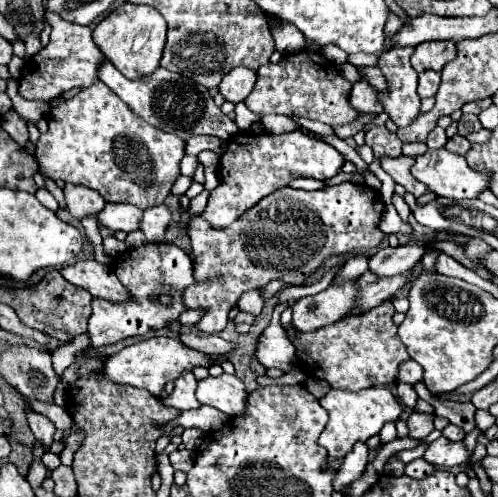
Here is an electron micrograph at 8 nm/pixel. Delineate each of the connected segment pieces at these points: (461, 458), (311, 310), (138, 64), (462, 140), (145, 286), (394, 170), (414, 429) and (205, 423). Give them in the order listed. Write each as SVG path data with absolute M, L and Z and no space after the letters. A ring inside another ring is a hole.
M440 436L438 440L434 440L428 446L424 460L438 466L438 468L454 468L454 466L466 464L468 456L470 454L468 454L464 442L452 442L452 440Z
M352 278L342 284L330 284L326 290L314 296L296 300L292 306L294 328L300 332L308 332L342 320L356 306L356 294L358 284L356 278Z
M124 2L110 12L92 32L92 38L104 58L108 58L126 78L142 78L160 66L160 54L166 42L166 22L150 6Z
M456 134L454 137L448 139L445 148L454 154L464 156L470 149L470 142L465 137Z
M160 242L160 244L144 244L140 248L126 250L114 260L112 272L118 276L118 280L130 294L130 300L128 302L108 302L102 298L92 300L88 334L94 348L120 342L130 336L142 336L150 330L166 328L168 324L176 322L178 316L186 310L182 294L192 284L192 260L176 244ZM160 296L168 296L170 304L168 306L162 304Z
M384 156L384 158L380 158L380 166L382 166L382 170L386 170L386 172L394 178L396 184L404 186L404 188L406 188L410 194L414 194L416 198L422 196L422 194L428 190L428 188L426 188L422 182L418 182L418 180L412 176L412 172L410 172L410 168L414 166L414 158L410 158L410 156L388 158L388 156Z
M414 412L410 418L408 418L408 428L410 428L410 438L416 438L416 440L422 440L426 438L432 430L434 430L434 416L432 414L418 414Z
M200 406L198 410L182 412L176 420L172 420L168 426L164 426L164 434L168 434L174 424L180 424L184 428L200 428L204 432L212 432L212 430L222 428L224 422L226 422L226 416L220 410L210 408L210 406Z

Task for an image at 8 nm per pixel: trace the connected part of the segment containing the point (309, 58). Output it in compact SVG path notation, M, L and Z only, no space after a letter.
M300 50L296 54L284 54L278 64L264 64L258 68L258 82L244 104L260 114L284 114L284 116L304 116L310 120L324 122L328 126L340 126L356 120L358 110L350 106L352 84L340 74L340 68L332 64L322 52Z

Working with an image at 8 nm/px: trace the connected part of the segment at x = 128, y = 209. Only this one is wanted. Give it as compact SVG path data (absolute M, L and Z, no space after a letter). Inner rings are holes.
M106 204L106 208L98 216L100 224L110 230L124 230L134 232L140 228L142 210L132 204Z

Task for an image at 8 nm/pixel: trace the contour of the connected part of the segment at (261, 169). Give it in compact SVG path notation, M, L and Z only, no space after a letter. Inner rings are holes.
M304 130L286 134L264 132L260 136L240 132L228 142L228 150L220 158L220 186L212 190L208 206L202 212L202 218L216 228L224 228L232 224L236 218L240 218L260 198L272 194L282 186L288 186L292 180L328 180L338 174L342 164L344 156L334 146L322 142L318 136Z

